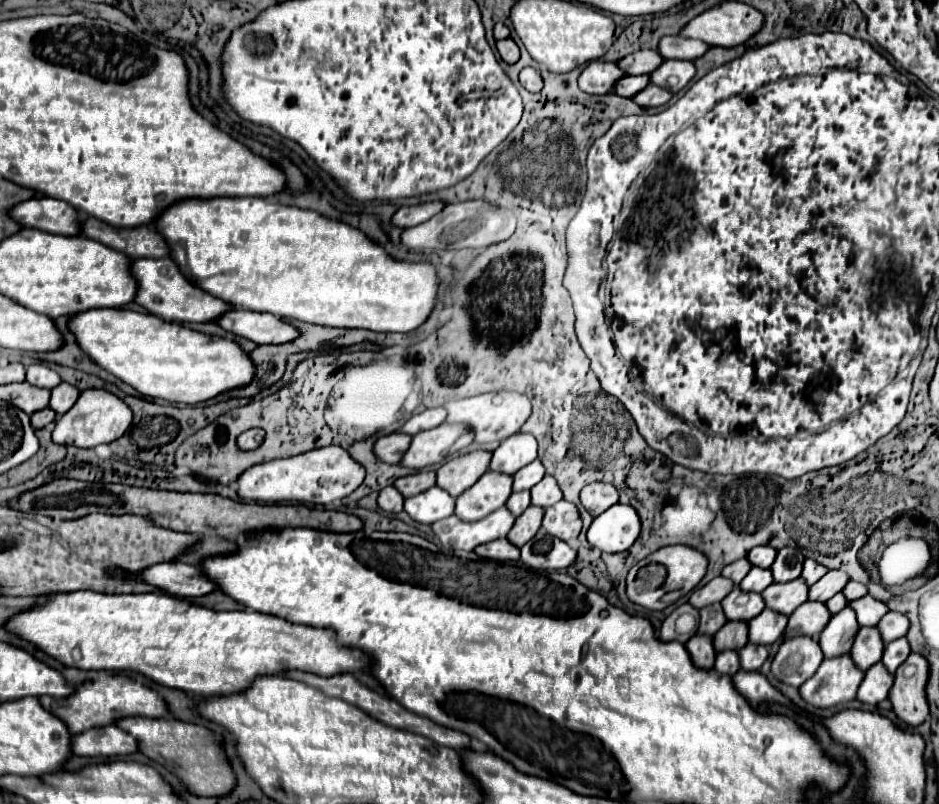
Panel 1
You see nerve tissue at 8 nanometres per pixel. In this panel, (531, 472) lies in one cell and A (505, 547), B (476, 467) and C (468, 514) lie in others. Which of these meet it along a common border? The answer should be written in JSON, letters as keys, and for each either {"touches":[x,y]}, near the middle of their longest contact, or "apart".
{"A":"apart","B":"apart","C":{"touches":[512,483]}}

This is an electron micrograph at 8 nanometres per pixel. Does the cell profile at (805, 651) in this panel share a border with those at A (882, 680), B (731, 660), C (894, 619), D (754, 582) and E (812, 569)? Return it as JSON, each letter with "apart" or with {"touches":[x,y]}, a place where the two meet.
{"A":"apart","B":"apart","C":"apart","D":"apart","E":"apart"}

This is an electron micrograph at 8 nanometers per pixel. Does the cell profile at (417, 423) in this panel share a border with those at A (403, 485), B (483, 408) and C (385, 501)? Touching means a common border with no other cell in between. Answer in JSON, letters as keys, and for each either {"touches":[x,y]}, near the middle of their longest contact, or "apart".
{"A":"apart","B":{"touches":[447,412]},"C":"apart"}

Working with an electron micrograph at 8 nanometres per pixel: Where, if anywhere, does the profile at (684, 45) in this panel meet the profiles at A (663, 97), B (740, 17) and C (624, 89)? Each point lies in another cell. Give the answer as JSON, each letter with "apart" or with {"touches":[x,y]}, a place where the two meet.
{"A":"apart","B":{"touches":[696,39]},"C":"apart"}

